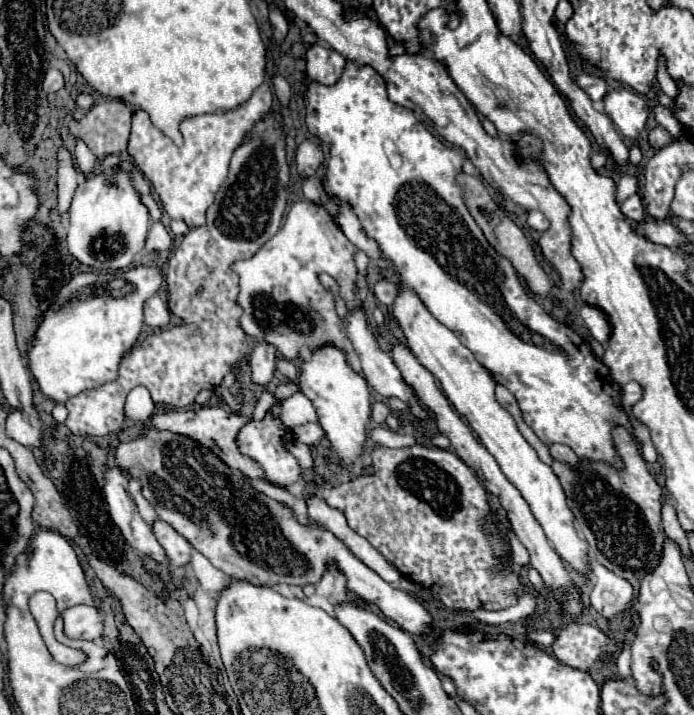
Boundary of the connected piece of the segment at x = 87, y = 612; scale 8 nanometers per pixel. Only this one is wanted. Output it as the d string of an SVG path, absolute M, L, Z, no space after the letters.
M73 606L63 612L63 632L67 638L97 642L103 634L101 614L95 606Z

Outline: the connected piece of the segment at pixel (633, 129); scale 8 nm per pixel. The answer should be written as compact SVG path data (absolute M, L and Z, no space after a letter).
M617 88L609 90L603 98L603 112L613 120L617 130L629 138L637 140L641 130L645 128L647 116L649 116L649 106L645 104L643 96L627 90L627 88Z

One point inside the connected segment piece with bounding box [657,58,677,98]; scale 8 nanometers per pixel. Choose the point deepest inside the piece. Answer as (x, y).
(666, 84)

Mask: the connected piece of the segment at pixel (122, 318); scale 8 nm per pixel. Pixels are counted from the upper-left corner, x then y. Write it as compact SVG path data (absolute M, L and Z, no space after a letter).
M137 266L121 274L119 270L107 274L83 272L77 274L67 286L63 286L55 302L47 310L41 326L37 328L37 334L29 350L31 372L41 386L41 392L51 400L63 404L71 396L81 394L83 390L93 390L107 382L113 382L117 378L117 368L123 354L127 354L133 348L143 328L143 304L147 298L159 294L161 284L163 284L163 274L157 266Z

